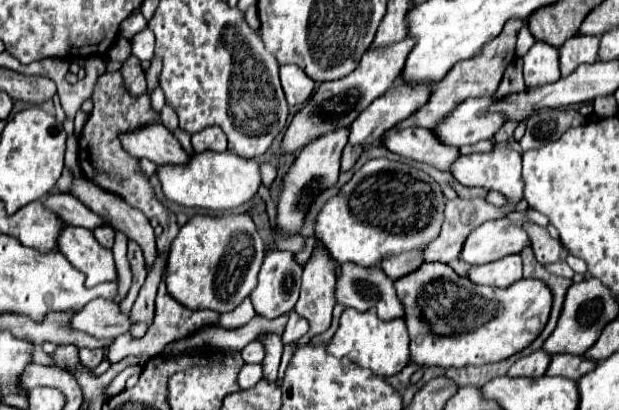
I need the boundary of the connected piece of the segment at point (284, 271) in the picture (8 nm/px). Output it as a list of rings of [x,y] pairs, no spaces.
[[[271,251],[265,255],[257,287],[249,295],[257,315],[277,319],[291,313],[299,299],[301,271],[303,269],[295,263],[293,253],[289,251]]]

